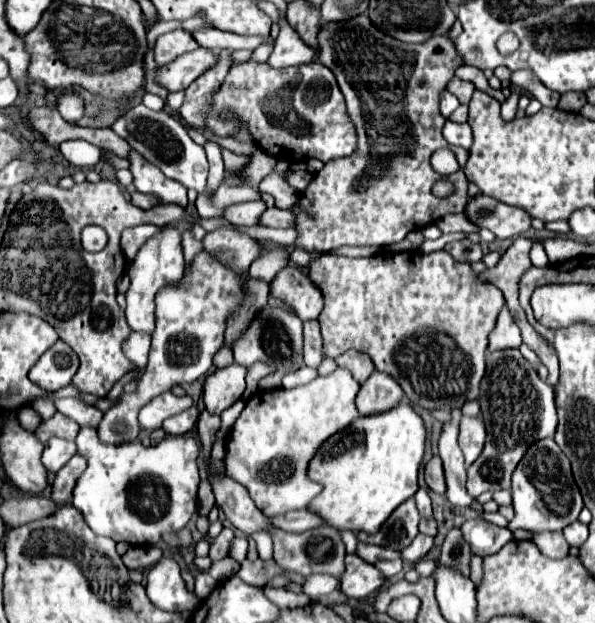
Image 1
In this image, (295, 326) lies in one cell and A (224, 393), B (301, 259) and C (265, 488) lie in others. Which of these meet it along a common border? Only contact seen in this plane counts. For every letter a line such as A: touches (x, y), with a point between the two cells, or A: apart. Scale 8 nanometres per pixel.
A: touches (241, 364)
B: apart
C: touches (270, 389)

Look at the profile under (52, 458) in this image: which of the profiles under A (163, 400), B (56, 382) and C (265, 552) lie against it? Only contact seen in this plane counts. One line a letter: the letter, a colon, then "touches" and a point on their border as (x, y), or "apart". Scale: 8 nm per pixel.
A: apart
B: apart
C: apart

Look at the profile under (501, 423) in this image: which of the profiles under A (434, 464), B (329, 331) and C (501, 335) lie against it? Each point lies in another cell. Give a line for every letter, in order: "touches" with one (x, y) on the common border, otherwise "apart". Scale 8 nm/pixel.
A: apart
B: touches (483, 374)
C: touches (503, 349)

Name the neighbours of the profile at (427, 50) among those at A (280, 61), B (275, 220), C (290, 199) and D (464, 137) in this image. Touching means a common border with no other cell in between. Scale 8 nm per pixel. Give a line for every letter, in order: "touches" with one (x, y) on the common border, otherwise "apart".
A: touches (317, 52)
B: touches (295, 215)
C: touches (297, 202)
D: touches (451, 143)

